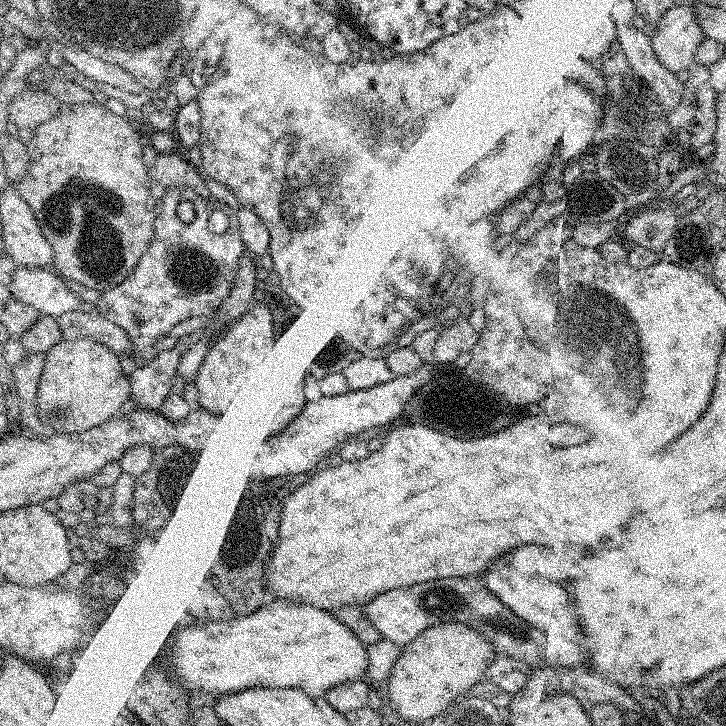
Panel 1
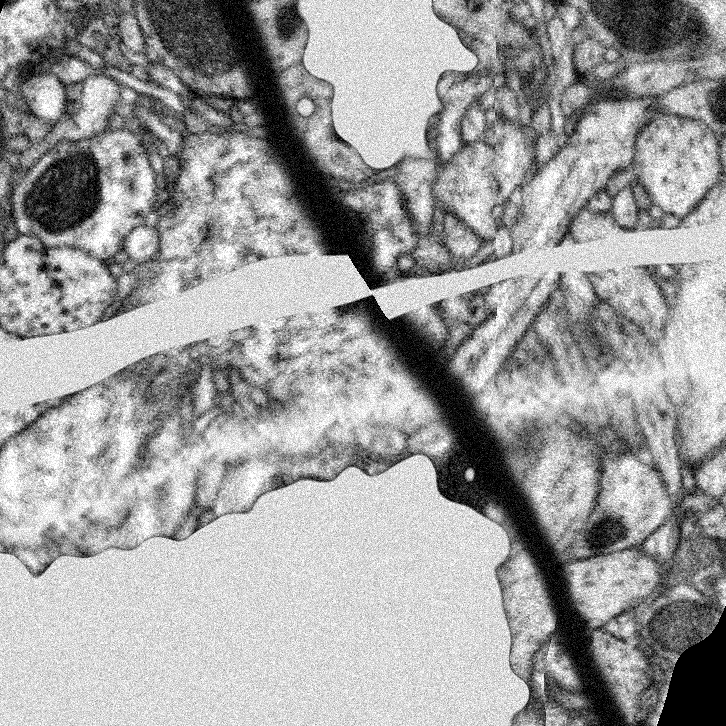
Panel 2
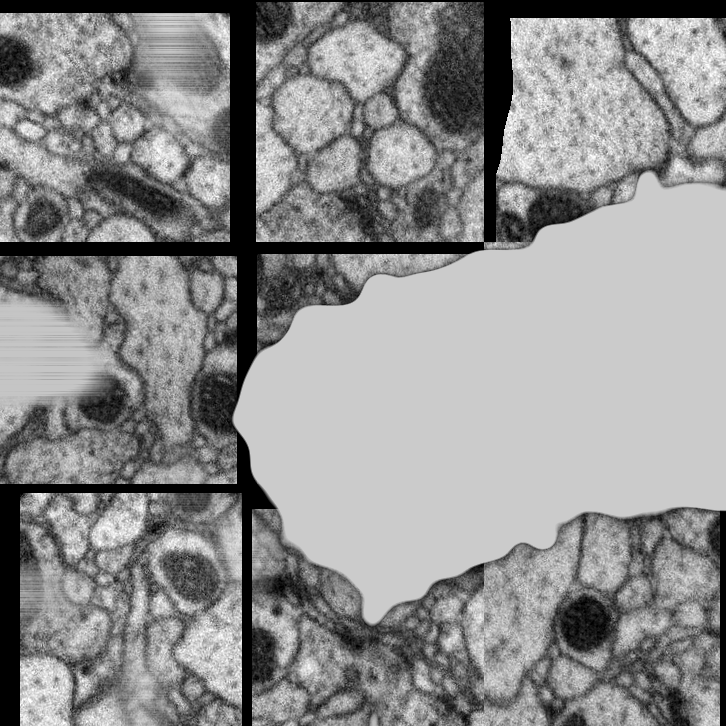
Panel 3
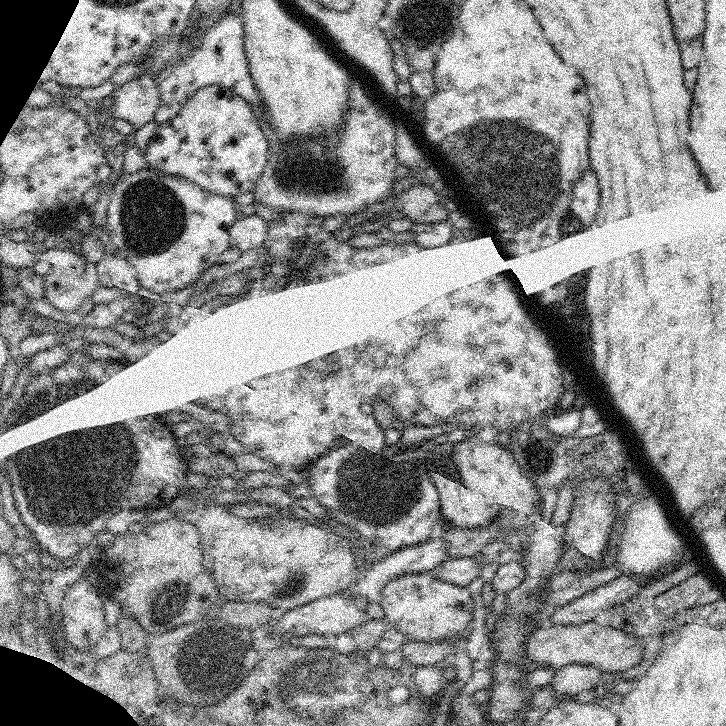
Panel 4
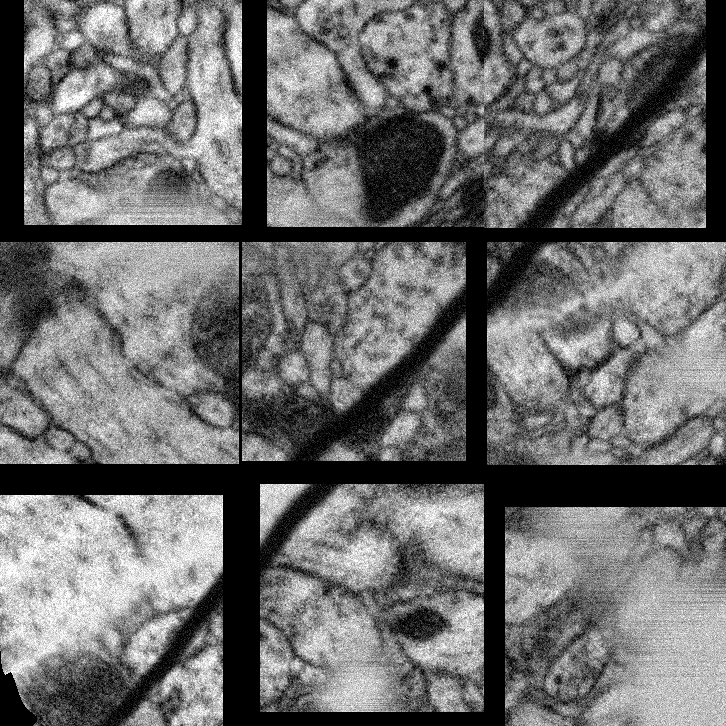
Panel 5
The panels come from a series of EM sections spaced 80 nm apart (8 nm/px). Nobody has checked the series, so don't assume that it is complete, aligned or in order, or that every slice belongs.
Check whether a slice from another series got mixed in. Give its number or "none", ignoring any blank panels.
3

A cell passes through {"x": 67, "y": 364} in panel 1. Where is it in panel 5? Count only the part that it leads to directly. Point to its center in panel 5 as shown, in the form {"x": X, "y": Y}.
{"x": 653, "y": 408}

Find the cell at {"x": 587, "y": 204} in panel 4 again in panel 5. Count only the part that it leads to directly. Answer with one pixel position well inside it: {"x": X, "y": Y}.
{"x": 217, "y": 409}

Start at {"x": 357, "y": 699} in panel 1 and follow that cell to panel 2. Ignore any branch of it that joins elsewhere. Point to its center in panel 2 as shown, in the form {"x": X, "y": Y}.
{"x": 720, "y": 475}

